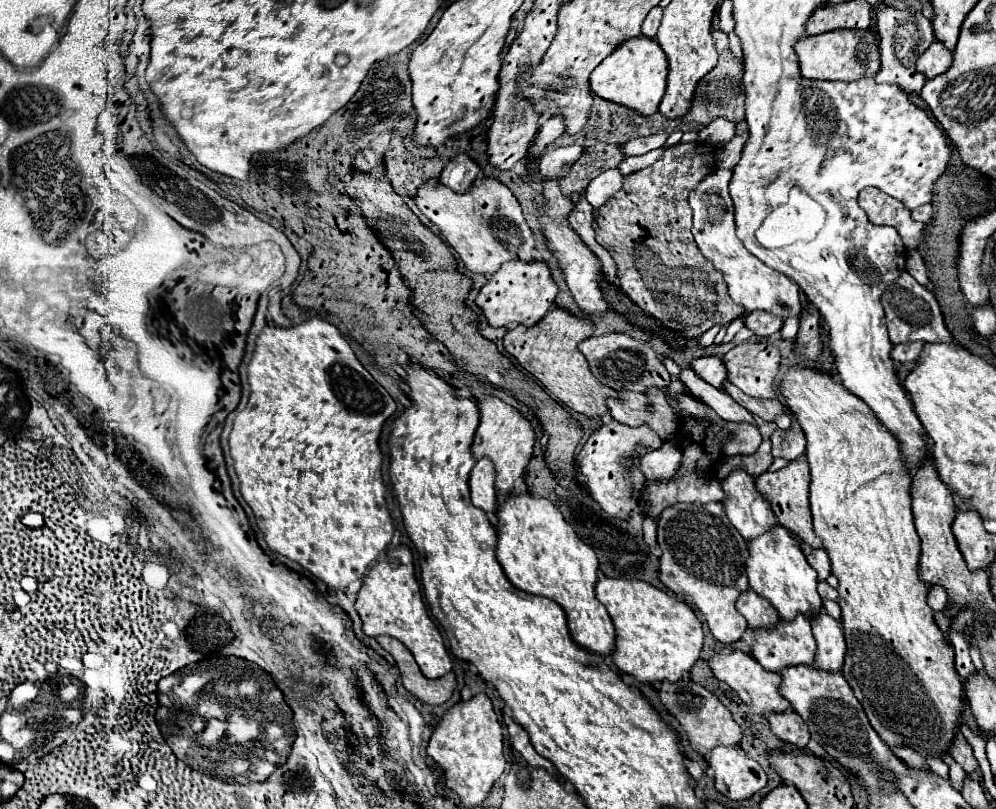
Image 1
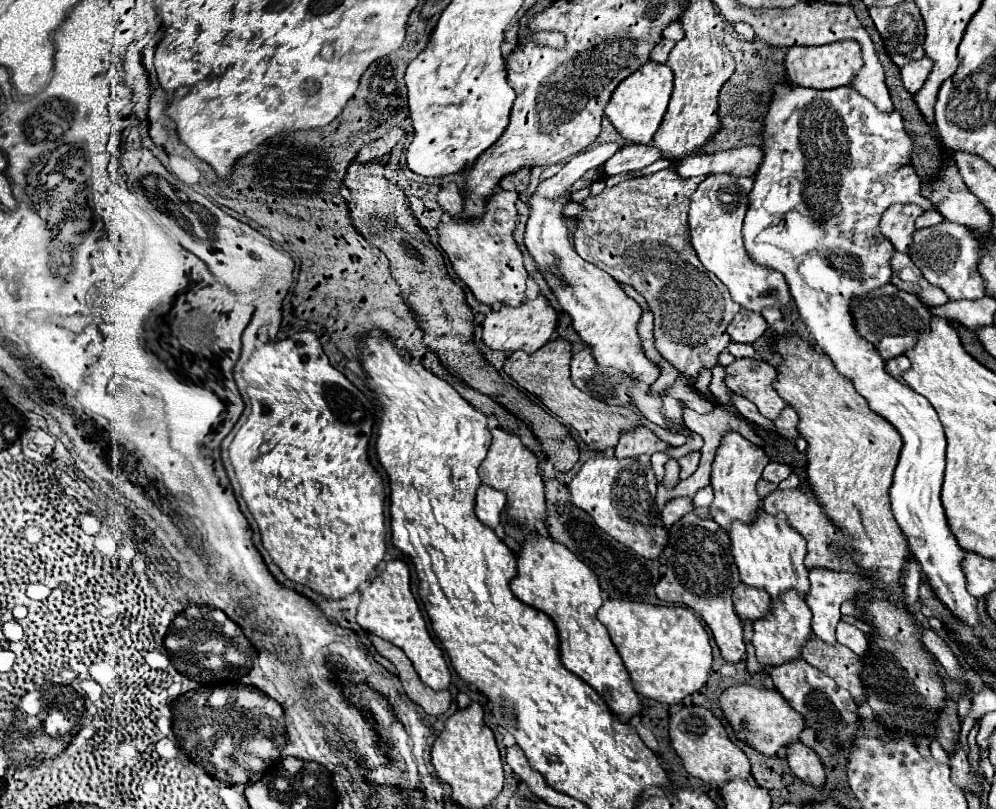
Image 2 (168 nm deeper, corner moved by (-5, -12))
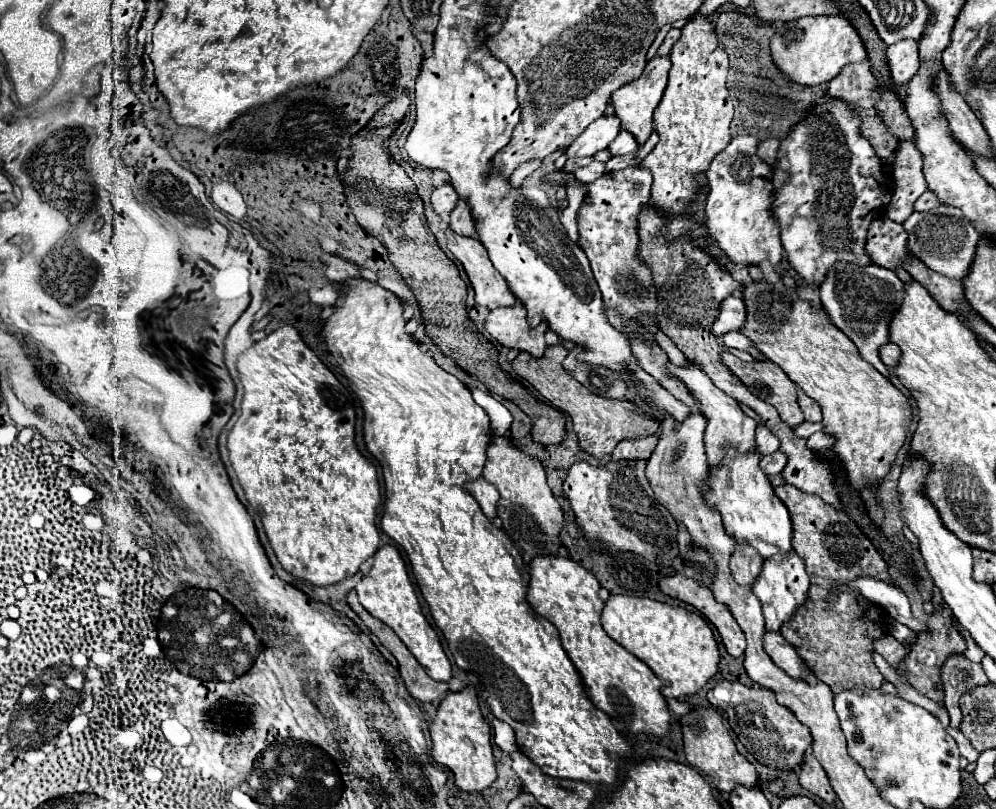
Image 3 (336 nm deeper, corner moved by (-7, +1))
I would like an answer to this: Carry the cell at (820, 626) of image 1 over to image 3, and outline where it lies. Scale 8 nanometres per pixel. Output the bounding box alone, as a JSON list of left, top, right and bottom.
[848,578,928,634]

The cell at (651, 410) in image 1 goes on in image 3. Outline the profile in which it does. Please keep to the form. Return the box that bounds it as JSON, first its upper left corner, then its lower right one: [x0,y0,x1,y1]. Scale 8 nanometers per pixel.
[612,436,658,460]

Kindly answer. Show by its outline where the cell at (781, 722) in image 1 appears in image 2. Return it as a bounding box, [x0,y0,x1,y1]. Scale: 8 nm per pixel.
[784,741,824,785]

